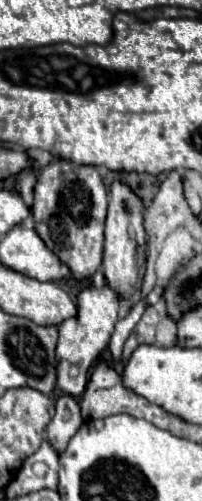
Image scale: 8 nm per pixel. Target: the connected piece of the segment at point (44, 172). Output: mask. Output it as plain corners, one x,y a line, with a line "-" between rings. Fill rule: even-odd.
59,158
41,168
35,186
35,202
31,206
35,230
45,246
53,250
65,266
69,266
71,278
77,282
89,280
101,266
105,214
107,192
95,166
79,166

